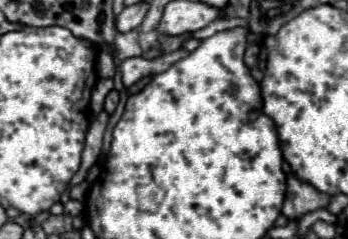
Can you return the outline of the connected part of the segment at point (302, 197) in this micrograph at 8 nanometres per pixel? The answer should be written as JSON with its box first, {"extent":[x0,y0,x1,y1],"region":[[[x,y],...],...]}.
{"extent":[283,177,331,221],"region":[[[289,177],[287,197],[283,205],[283,215],[287,217],[287,221],[297,221],[305,213],[325,209],[329,203],[331,203],[331,195],[317,193],[317,189],[309,189],[309,185],[297,181],[295,177]]]}

